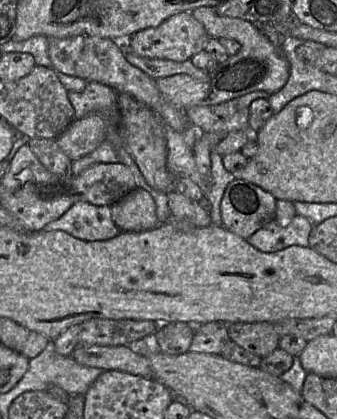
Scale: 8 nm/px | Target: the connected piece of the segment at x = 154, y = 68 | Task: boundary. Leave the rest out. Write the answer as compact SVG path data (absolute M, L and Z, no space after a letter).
M126 52L125 56L131 65L139 68L153 79L185 74L200 80L206 79L208 73L211 73L195 67L191 59L176 62L167 59L140 57L131 52Z

